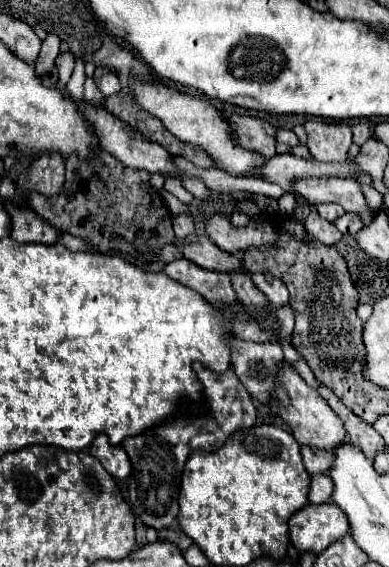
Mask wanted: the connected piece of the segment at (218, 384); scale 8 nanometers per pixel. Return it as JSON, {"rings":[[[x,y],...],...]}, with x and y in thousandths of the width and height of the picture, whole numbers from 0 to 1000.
{"rings":[[[496,642],[512,670],[527,684],[527,730],[476,734],[455,737],[450,744],[429,744],[414,751],[398,751],[362,769],[326,772],[311,787],[321,790],[332,811],[337,811],[337,840],[326,843],[326,864],[342,903],[388,931],[414,935],[429,931],[460,907],[460,840],[470,836],[476,815],[491,804],[496,794],[527,794],[527,797],[558,797],[563,787],[578,783],[578,776],[594,769],[609,755],[645,755],[656,748],[656,716],[630,688],[630,681],[609,670],[599,649],[589,649],[573,660],[548,660],[542,653],[522,649],[517,642]]]}

